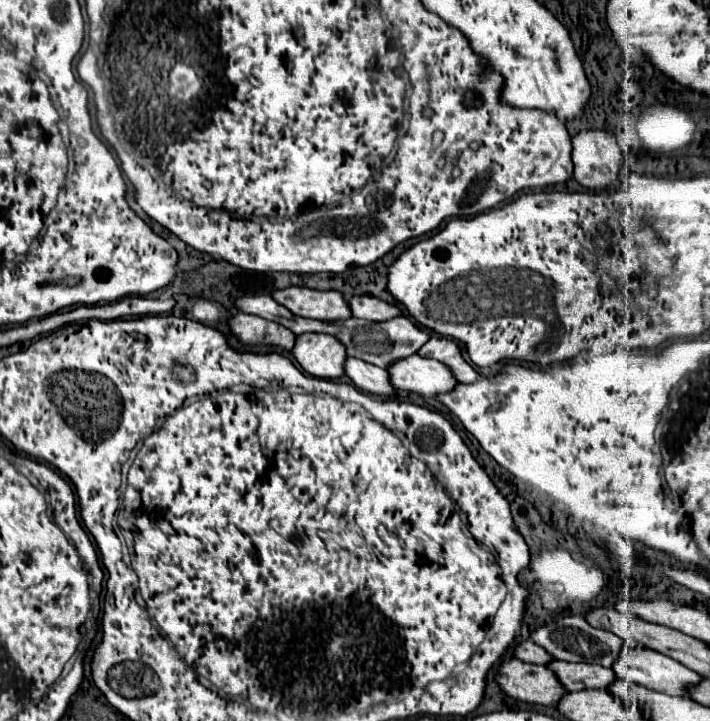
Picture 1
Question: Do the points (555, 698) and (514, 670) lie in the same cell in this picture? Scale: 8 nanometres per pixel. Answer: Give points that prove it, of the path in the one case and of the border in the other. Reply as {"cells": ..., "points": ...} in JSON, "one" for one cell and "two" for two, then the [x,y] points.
{"cells":"one","points":[[525,682]]}

